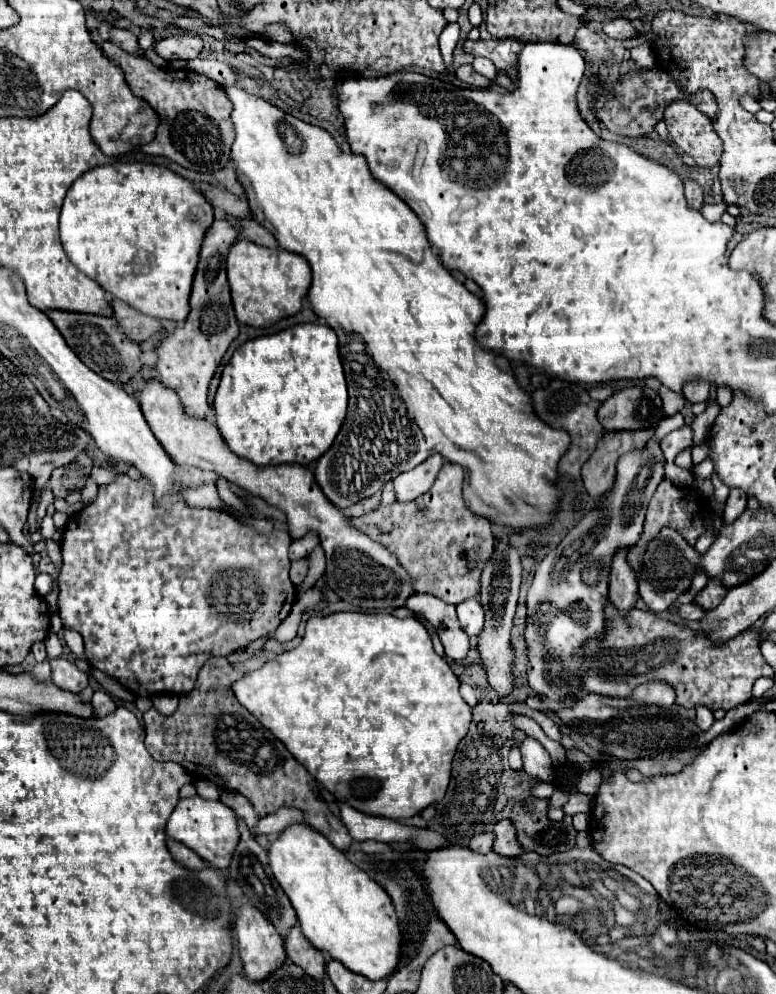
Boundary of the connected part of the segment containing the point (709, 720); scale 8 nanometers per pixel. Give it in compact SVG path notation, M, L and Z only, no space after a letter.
M697 707L697 725L701 731L707 731L713 725L713 713L707 707Z

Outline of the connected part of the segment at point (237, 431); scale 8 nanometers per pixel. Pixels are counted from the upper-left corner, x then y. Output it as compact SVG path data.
M301 323L281 333L265 335L243 343L225 365L213 401L217 427L229 449L255 465L297 463L313 465L333 443L348 407L348 389L339 357L339 341L331 327Z

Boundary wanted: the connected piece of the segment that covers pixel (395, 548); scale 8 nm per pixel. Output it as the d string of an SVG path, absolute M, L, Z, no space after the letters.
M443 463L433 487L415 501L379 507L363 517L347 517L351 527L363 531L397 557L411 577L413 591L431 593L451 605L459 605L479 593L483 567L495 547L491 523L475 517L463 503L463 475L459 465Z

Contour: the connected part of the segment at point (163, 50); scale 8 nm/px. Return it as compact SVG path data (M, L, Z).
M179 33L179 35L171 35L163 41L157 43L157 53L165 59L195 59L203 49L203 41L199 35L191 35L191 33Z

